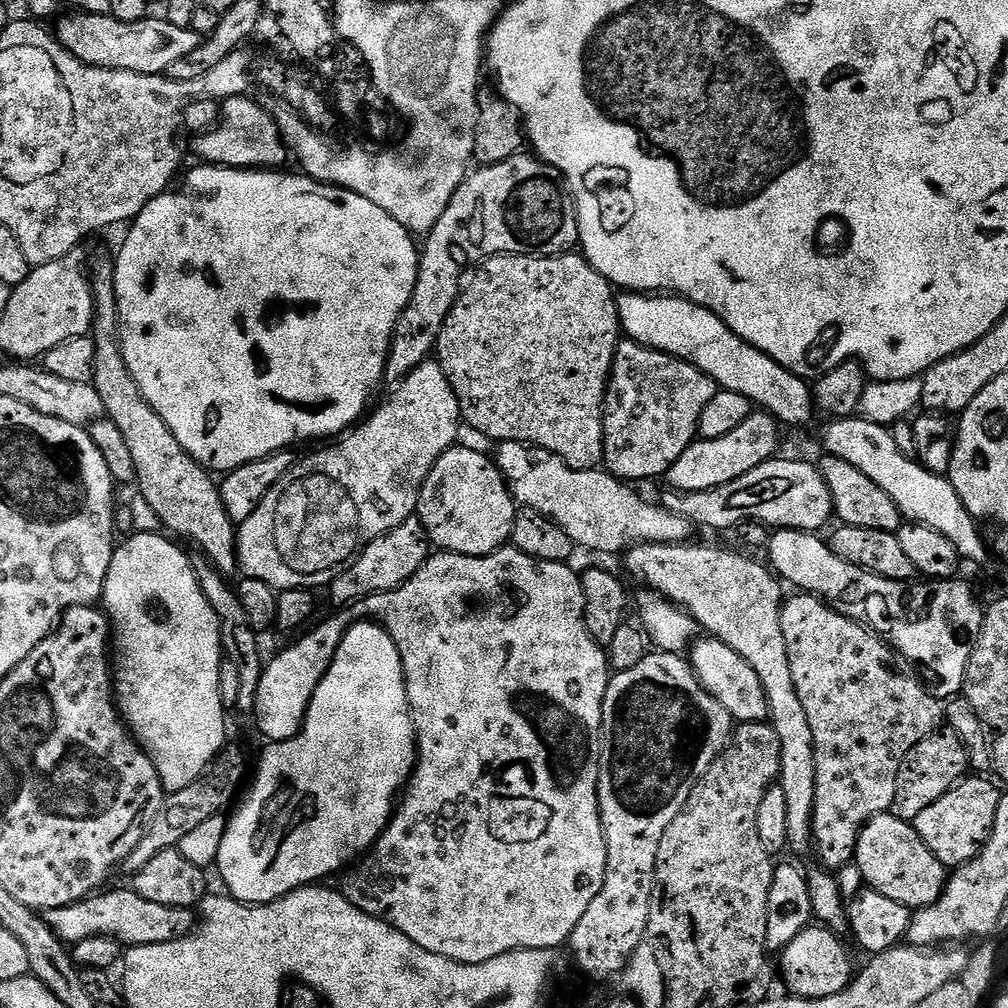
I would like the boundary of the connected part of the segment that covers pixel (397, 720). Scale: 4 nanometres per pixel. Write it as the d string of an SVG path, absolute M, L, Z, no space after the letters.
M361 622L352 625L352 629L342 638L338 650L334 654L334 662L326 670L318 690L312 696L308 712L304 715L304 722L300 725L300 733L291 740L272 742L268 749L260 756L260 765L256 768L256 777L244 796L240 805L235 805L236 813L228 816L226 838L222 840L222 850L218 850L215 867L220 868L220 876L230 895L243 904L269 904L295 888L307 888L317 882L324 882L327 876L335 874L339 868L347 869L352 859L363 857L375 844L377 838L384 833L384 829L391 820L394 809L398 804L398 797L402 790L407 789L413 772L416 771L418 745L416 743L416 721L412 718L412 705L408 702L408 679L404 672L404 660L400 657L400 650L388 629L379 622Z

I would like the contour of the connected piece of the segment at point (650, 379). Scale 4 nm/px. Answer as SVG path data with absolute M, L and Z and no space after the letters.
M624 338L620 341L620 347L616 354L616 362L612 369L612 379L608 389L608 398L604 402L604 459L607 471L613 476L625 482L636 482L632 480L652 480L655 476L663 477L670 466L674 466L674 462L678 462L678 458L682 458L682 454L692 445L693 440L698 436L698 418L702 418L702 410L706 410L706 406L710 403L710 398L714 398L714 394L718 391L716 381L711 380L707 374L698 366L694 366L688 360L683 360L677 356L672 356L668 352L660 352L657 348L649 347L646 344L640 344L637 340Z

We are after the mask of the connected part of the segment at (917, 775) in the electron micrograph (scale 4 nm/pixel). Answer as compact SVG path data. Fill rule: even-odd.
M948 727L931 732L925 740L918 742L910 754L906 754L906 762L902 762L902 770L898 780L898 794L894 805L895 815L903 820L915 821L926 806L934 806L942 794L956 787L970 772L970 757L965 740L957 732Z

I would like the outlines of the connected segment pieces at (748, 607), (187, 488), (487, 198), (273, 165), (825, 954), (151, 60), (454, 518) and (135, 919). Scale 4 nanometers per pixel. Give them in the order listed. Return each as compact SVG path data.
M685 542L683 544L637 544L627 549L626 557L628 556L628 568L640 580L645 580L645 585L659 592L662 596L671 600L674 604L686 609L694 620L717 640L724 640L740 656L746 658L750 662L750 666L754 666L754 670L758 674L758 678L764 687L766 694L766 702L768 703L768 720L772 725L772 729L778 734L778 742L782 746L782 762L780 763L780 775L778 777L779 785L784 789L786 798L788 799L788 810L786 812L786 834L788 835L788 844L796 852L809 851L810 845L813 843L812 837L812 815L814 814L814 804L816 798L816 743L814 742L814 734L810 728L810 718L806 718L806 706L802 706L802 698L798 696L794 682L794 674L790 668L790 658L788 657L788 646L786 638L782 630L782 614L781 608L784 607L786 599L785 589L782 587L781 581L774 575L771 567L767 563L759 564L756 560L751 560L748 556L743 556L740 552L735 552L732 548L719 548L716 544L696 544L697 542Z
M111 255L97 258L96 265L91 265L90 279L96 299L96 319L92 322L96 361L91 383L102 394L107 417L117 424L133 455L139 495L150 502L154 514L158 514L161 525L169 528L169 533L177 532L172 534L193 540L222 574L236 572L238 528L226 512L217 481L212 481L213 473L198 463L178 442L178 438L174 438L170 426L166 426L166 422L162 422L160 415L146 402L124 361L118 339L120 311L116 305L116 270Z
M517 154L497 164L486 164L469 171L458 186L454 198L450 198L446 214L442 214L442 218L438 218L431 232L427 233L425 240L428 241L422 244L420 252L420 269L414 294L410 294L410 302L398 318L396 334L392 338L392 349L388 352L386 376L389 381L403 380L435 353L442 326L462 291L462 281L465 279L464 264L476 266L490 256L501 254L555 256L571 253L575 249L572 247L577 247L580 238L580 217L576 215L575 203L570 199L570 192L562 174L539 156L524 155Z
M245 94L243 96L235 96L234 98L223 101L223 103L220 104L220 120L216 126L214 128L208 129L207 131L199 133L199 135L193 139L196 141L193 142L192 148L197 152L198 155L201 156L201 161L203 161L204 164L214 164L217 166L223 166L225 168L255 168L257 170L280 170L287 165L284 163L287 162L288 158L290 160L290 149L284 142L284 133L280 131L277 117L275 115L272 117L271 114L259 104L258 101L251 100L250 97L251 95Z
M809 926L802 929L798 938L783 945L784 957L780 968L784 971L787 991L794 996L829 996L838 994L854 979L854 967L848 952L844 949L841 937L823 926Z
M79 10L64 16L54 27L54 35L62 47L88 64L104 68L121 68L142 75L167 73L178 58L198 50L201 36L190 26L174 26L167 18L149 18L138 22L122 22L110 14L93 14Z
M453 446L442 454L442 458L438 458L434 470L430 470L420 491L415 515L419 516L428 531L429 541L435 547L437 544L437 549L456 552L460 556L489 556L492 552L499 552L511 541L517 511L518 505L495 459L482 452Z
M128 886L108 891L100 890L73 904L47 909L43 913L43 920L54 935L68 946L81 944L86 938L95 936L113 936L126 946L161 944L187 936L197 923L197 913L191 908L162 906L159 902L150 902Z

